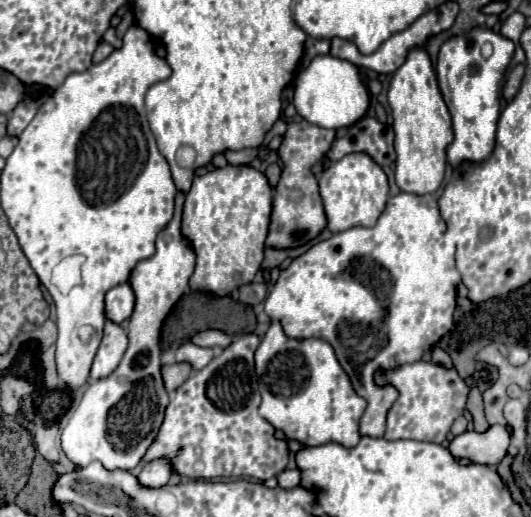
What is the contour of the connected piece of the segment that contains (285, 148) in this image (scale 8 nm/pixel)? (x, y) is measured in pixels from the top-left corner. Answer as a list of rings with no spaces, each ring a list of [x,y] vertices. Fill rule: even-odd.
[[[306,120],[288,124],[284,142],[278,148],[278,156],[284,162],[284,170],[282,170],[282,176],[280,176],[280,182],[274,194],[266,246],[296,248],[296,246],[308,244],[326,228],[326,216],[324,216],[320,194],[318,194],[318,181],[314,178],[311,169],[312,164],[318,162],[326,154],[328,146],[334,142],[334,136],[336,136],[334,130],[314,126]]]

